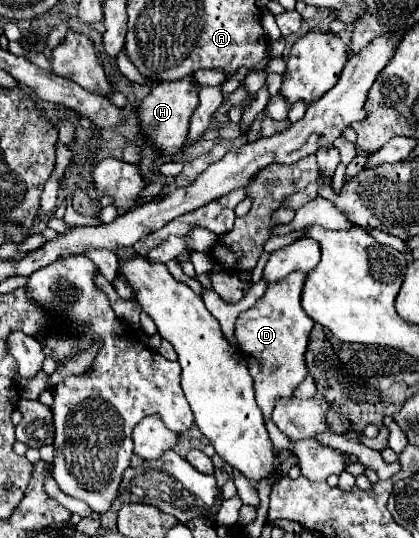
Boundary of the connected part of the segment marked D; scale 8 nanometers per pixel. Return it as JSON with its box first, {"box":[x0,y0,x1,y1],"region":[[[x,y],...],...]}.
{"box":[235,272,313,418],"region":[[[291,272],[277,284],[269,284],[267,292],[257,300],[257,304],[239,314],[235,324],[235,338],[239,342],[241,356],[247,362],[249,374],[255,380],[257,406],[263,418],[271,418],[277,400],[293,398],[295,388],[309,376],[305,364],[305,350],[313,320],[301,308],[301,284],[305,274]]]}

